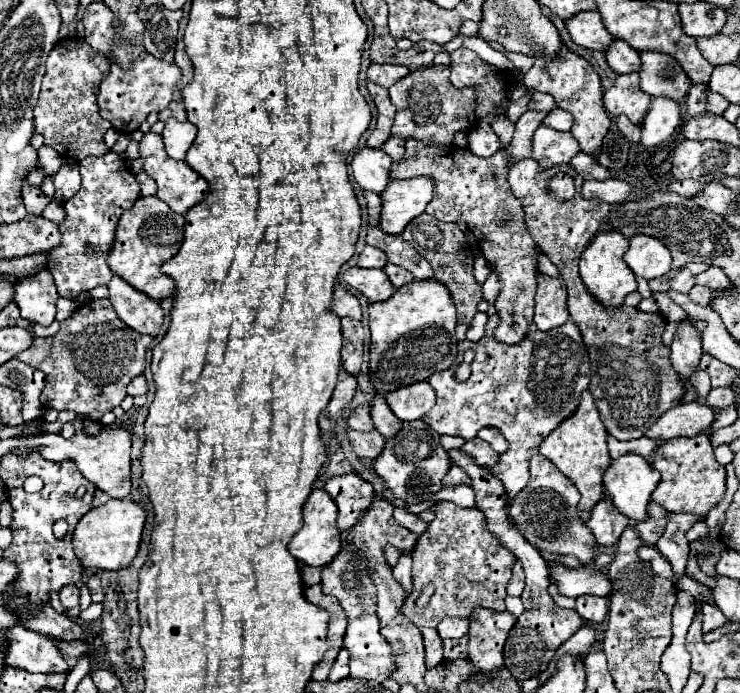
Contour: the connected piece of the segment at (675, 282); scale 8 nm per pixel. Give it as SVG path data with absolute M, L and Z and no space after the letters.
M683 268L683 270L671 280L671 286L673 286L673 290L677 290L677 292L689 292L689 290L695 286L695 276L693 276L687 268Z

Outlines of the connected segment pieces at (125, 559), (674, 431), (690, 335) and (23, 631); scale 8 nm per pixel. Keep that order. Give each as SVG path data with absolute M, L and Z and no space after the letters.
M131 498L109 500L99 508L89 510L85 514L75 532L73 532L73 548L77 558L85 568L101 568L101 570L121 570L131 564L139 550L141 532L145 526L145 510Z
M689 402L665 412L645 432L645 436L659 442L667 442L673 438L691 438L691 436L697 436L699 432L705 432L713 420L715 420L713 408L701 406L697 402Z
M681 320L671 342L671 364L683 380L689 380L689 374L699 366L701 360L701 336L691 320Z
M23 626L5 630L5 638L9 640L5 664L27 672L67 672L67 662L61 658L51 638L31 632Z

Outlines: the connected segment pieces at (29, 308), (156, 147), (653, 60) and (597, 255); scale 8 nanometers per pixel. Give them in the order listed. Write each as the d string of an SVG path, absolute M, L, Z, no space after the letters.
M41 270L15 284L13 302L19 306L21 318L27 318L33 324L49 326L55 320L57 298L57 286L49 270Z
M147 132L143 136L143 140L139 142L139 158L145 162L145 172L157 182L159 186L159 192L157 192L157 198L161 198L173 212L177 214L185 214L191 206L195 206L197 202L201 202L207 192L209 192L209 186L205 182L205 178L201 178L195 170L191 170L185 162L177 162L177 160L171 160L167 158L165 150L163 150L163 138L161 134L153 134L153 132Z
M641 52L641 90L649 96L667 96L681 102L691 86L687 74L663 52Z
M603 232L593 238L579 262L581 280L591 296L595 296L605 308L621 308L625 296L637 290L635 274L625 266L623 254L629 250L629 240L617 232Z

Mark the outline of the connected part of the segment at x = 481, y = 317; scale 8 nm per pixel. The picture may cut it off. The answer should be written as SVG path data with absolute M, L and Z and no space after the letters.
M479 312L479 314L473 318L473 322L471 322L469 330L467 330L467 340L473 340L473 342L481 340L483 334L485 334L485 322L487 322L487 314L481 314L481 312Z

